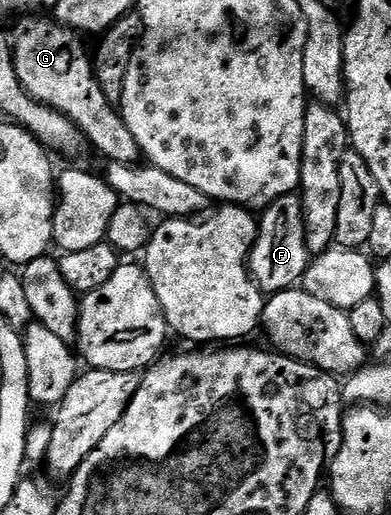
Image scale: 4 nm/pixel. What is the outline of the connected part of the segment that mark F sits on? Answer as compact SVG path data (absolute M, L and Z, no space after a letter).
M300 195L284 196L260 213L257 241L249 252L248 270L262 293L283 292L294 287L309 269L311 253L305 241L305 205Z

